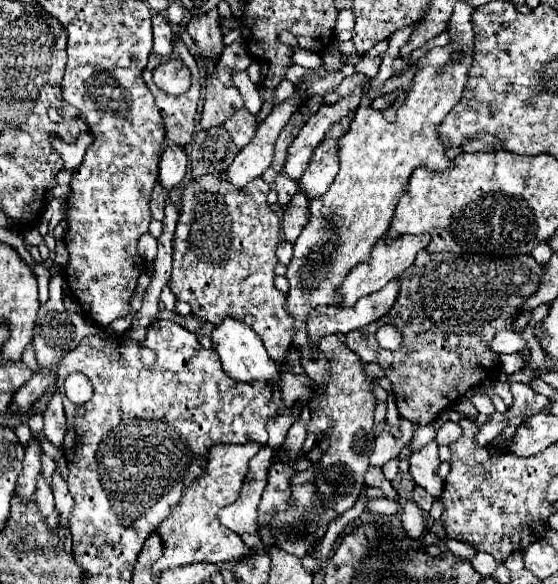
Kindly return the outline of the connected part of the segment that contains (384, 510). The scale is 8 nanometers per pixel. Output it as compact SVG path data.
M379 497L379 499L369 499L367 501L367 505L365 505L365 509L369 511L369 513L379 513L379 515L391 515L391 513L395 513L397 509L399 509L399 503L395 503L395 501L389 501L389 499L385 499L385 497Z

